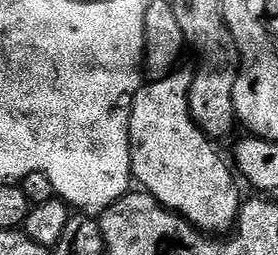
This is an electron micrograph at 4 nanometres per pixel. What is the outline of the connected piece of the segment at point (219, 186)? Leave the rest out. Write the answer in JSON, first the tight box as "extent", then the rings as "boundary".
{"extent":[129,68,239,236],"boundary":[[[176,68],[169,76],[148,81],[135,94],[129,120],[131,173],[134,181],[138,185],[140,182],[140,187],[164,208],[180,214],[208,235],[219,236],[230,231],[239,218],[237,178],[215,151],[216,143],[191,118],[187,92],[193,74],[183,69]]]}

